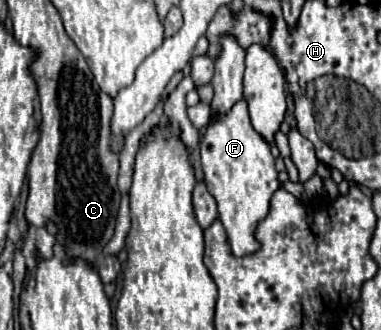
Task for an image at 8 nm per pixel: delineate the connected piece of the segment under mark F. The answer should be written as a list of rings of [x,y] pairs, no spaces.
[[[239,101],[231,113],[211,121],[201,141],[201,165],[205,173],[205,185],[217,201],[219,221],[223,223],[229,239],[231,253],[235,257],[247,257],[261,249],[255,237],[257,225],[267,217],[273,193],[281,187],[277,169],[271,157],[271,147],[259,133],[255,133],[245,101]]]

